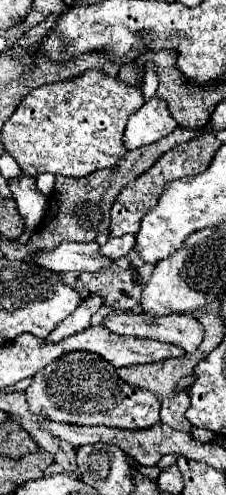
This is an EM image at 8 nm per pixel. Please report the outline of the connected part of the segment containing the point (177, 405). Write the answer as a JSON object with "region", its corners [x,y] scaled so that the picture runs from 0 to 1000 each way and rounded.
{"region":[[[783,792],[757,796],[757,804],[730,804],[730,812],[712,816],[712,853],[757,861],[765,869],[792,873],[845,873],[845,857],[819,844],[819,828],[836,824],[836,800],[827,792]]]}

